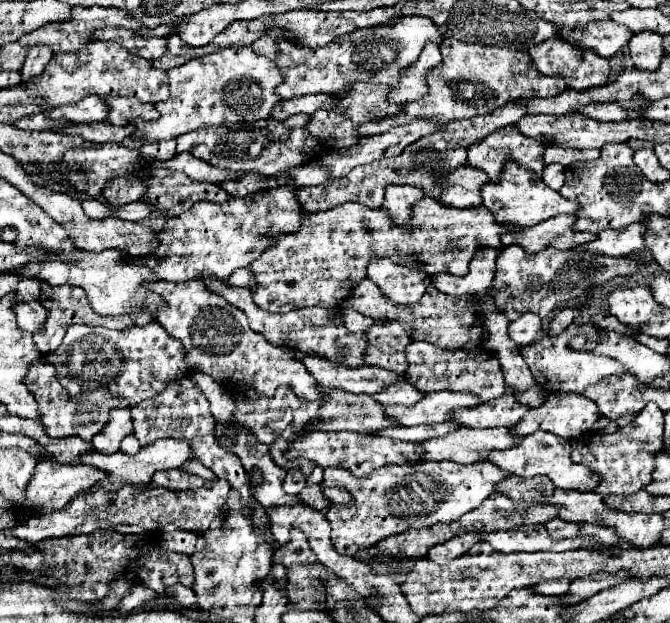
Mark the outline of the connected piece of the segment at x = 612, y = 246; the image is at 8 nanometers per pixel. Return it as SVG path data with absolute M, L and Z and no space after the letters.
M638 222L638 226L628 226L626 230L602 230L594 242L584 244L584 248L592 254L604 254L604 256L630 256L632 252L644 250L644 230Z

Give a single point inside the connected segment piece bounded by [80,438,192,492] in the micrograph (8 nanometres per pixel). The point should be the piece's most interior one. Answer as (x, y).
(121, 470)

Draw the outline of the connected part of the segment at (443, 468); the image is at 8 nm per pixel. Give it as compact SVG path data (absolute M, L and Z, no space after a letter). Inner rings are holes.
M420 462L414 466L384 466L382 470L376 470L376 474L368 474L362 478L350 474L348 470L326 468L322 484L344 488L352 496L350 504L330 506L326 512L326 518L332 526L332 542L340 554L356 554L360 550L372 548L382 538L396 536L406 530L422 530L422 528L430 528L434 524L450 524L454 520L458 520L462 514L478 508L494 492L494 486L506 476L510 476L510 472L500 470L492 462L476 462L476 464Z

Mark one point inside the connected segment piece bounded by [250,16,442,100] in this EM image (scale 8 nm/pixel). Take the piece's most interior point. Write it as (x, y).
(377, 54)

